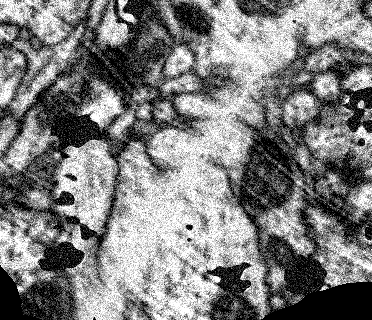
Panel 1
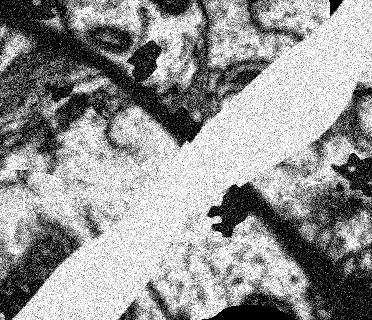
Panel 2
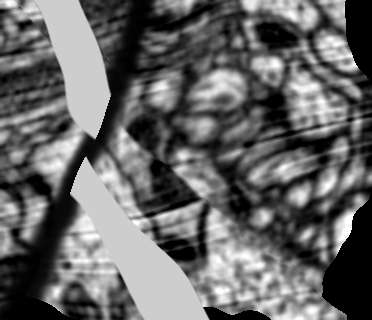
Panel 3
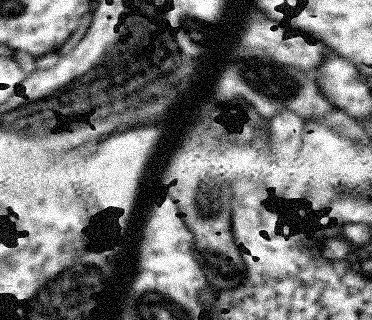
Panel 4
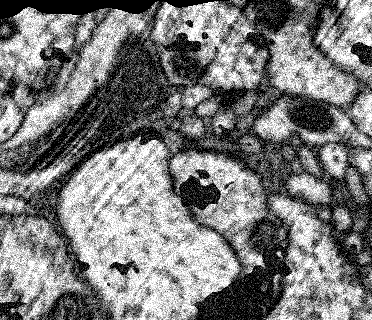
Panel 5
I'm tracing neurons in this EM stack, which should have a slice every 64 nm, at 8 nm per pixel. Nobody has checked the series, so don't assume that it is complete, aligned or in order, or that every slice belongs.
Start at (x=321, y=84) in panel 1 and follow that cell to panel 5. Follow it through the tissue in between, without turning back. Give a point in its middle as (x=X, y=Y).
(x=333, y=156)

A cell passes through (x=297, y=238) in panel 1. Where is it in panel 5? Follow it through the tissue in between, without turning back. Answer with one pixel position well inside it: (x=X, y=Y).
(x=225, y=201)

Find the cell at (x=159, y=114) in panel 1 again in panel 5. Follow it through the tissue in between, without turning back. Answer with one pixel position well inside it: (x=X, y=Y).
(x=192, y=127)

